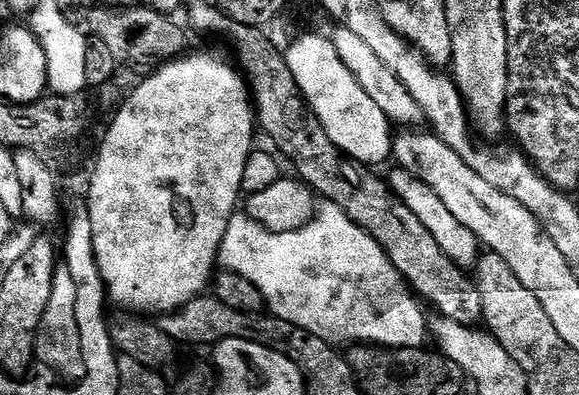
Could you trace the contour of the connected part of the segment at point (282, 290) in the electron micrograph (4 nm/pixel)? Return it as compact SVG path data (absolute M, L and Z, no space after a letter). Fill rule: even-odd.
M236 213L219 246L219 263L226 270L245 277L245 281L251 281L264 295L270 314L313 333L313 337L321 337L321 341L332 345L422 348L426 344L423 342L429 339L429 319L427 323L424 304L404 283L385 249L381 249L365 229L319 222L312 221L289 233L273 233L257 225L246 213Z

